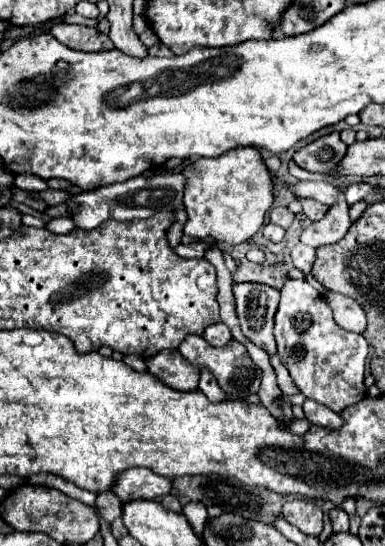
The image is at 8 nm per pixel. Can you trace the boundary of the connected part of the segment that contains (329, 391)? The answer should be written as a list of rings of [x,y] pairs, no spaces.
[[[289,280],[281,288],[281,302],[279,302],[279,308],[275,314],[275,340],[277,340],[277,354],[283,358],[285,368],[289,370],[299,392],[305,394],[307,398],[311,398],[337,413],[365,398],[367,388],[363,384],[363,378],[365,378],[367,342],[361,334],[347,332],[333,320],[333,312],[329,308],[329,304],[313,286],[309,286],[309,282]]]

